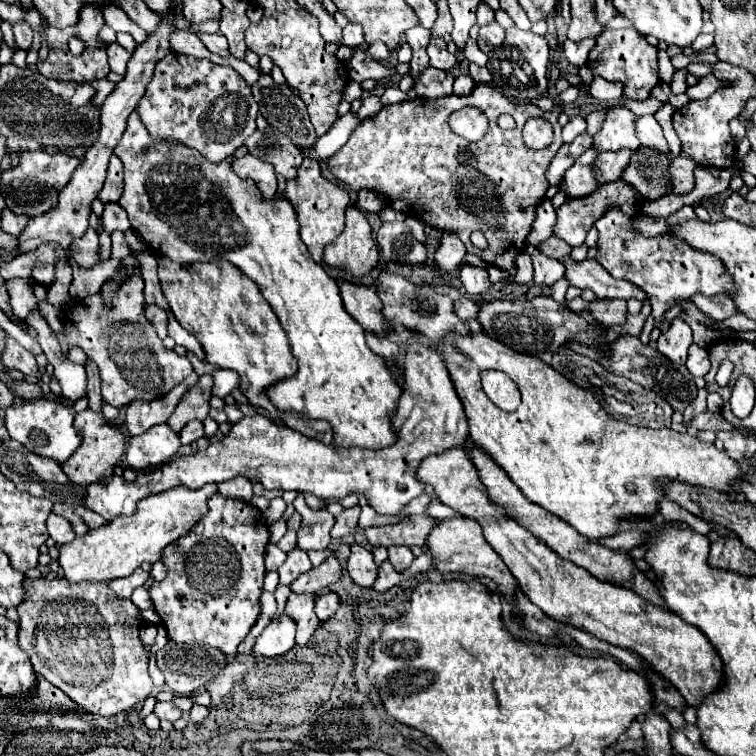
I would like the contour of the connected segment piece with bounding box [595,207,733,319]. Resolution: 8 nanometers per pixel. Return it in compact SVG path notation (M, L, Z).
M611 207L601 219L597 219L595 227L599 231L599 263L615 279L625 279L643 289L653 305L655 319L659 319L675 303L685 301L695 293L733 297L733 279L729 279L729 273L715 255L697 251L683 239L669 233L661 233L657 237L641 235L633 229L633 217L617 211L617 207Z

